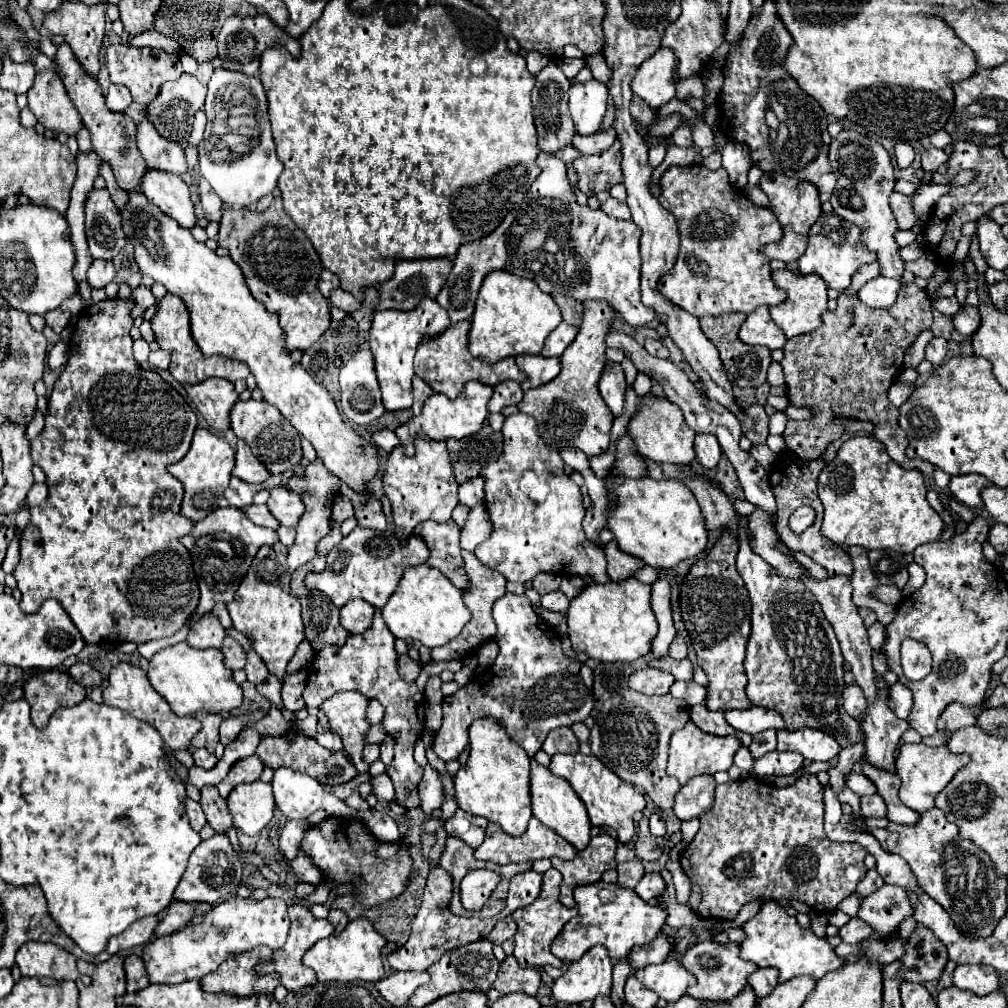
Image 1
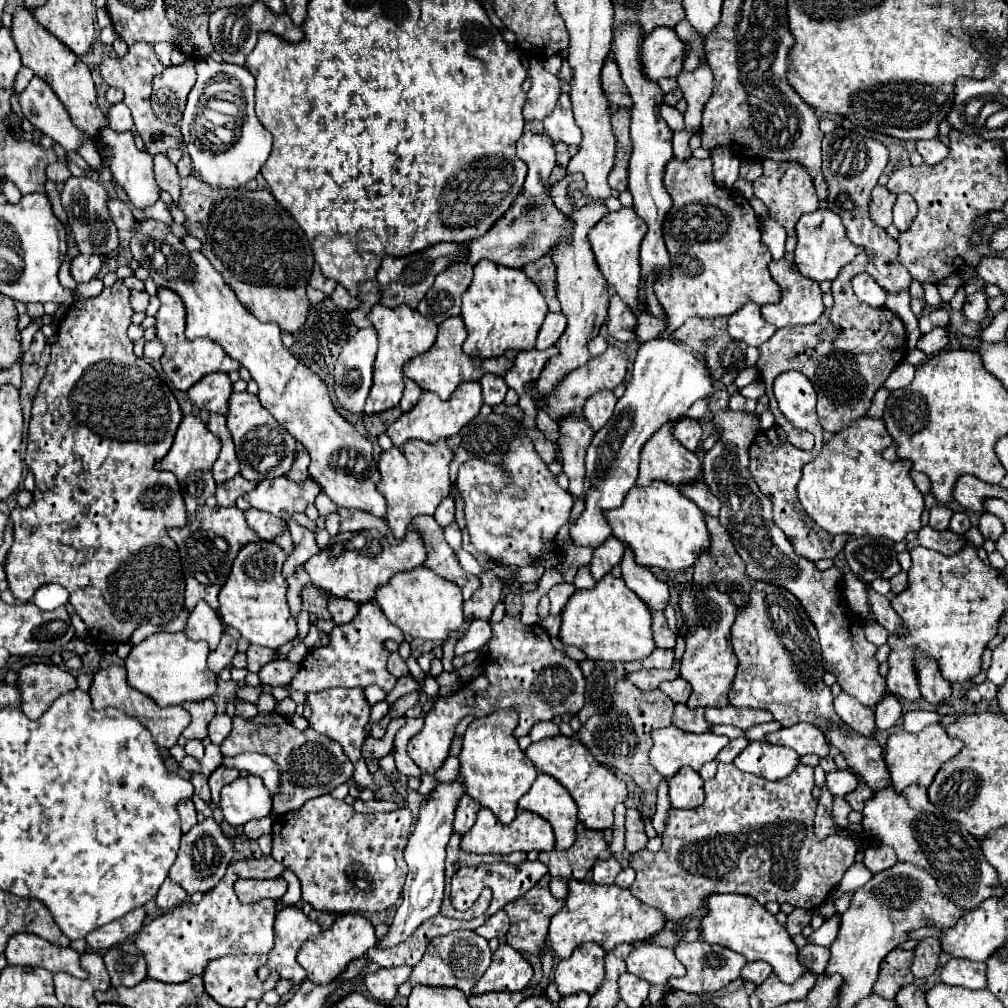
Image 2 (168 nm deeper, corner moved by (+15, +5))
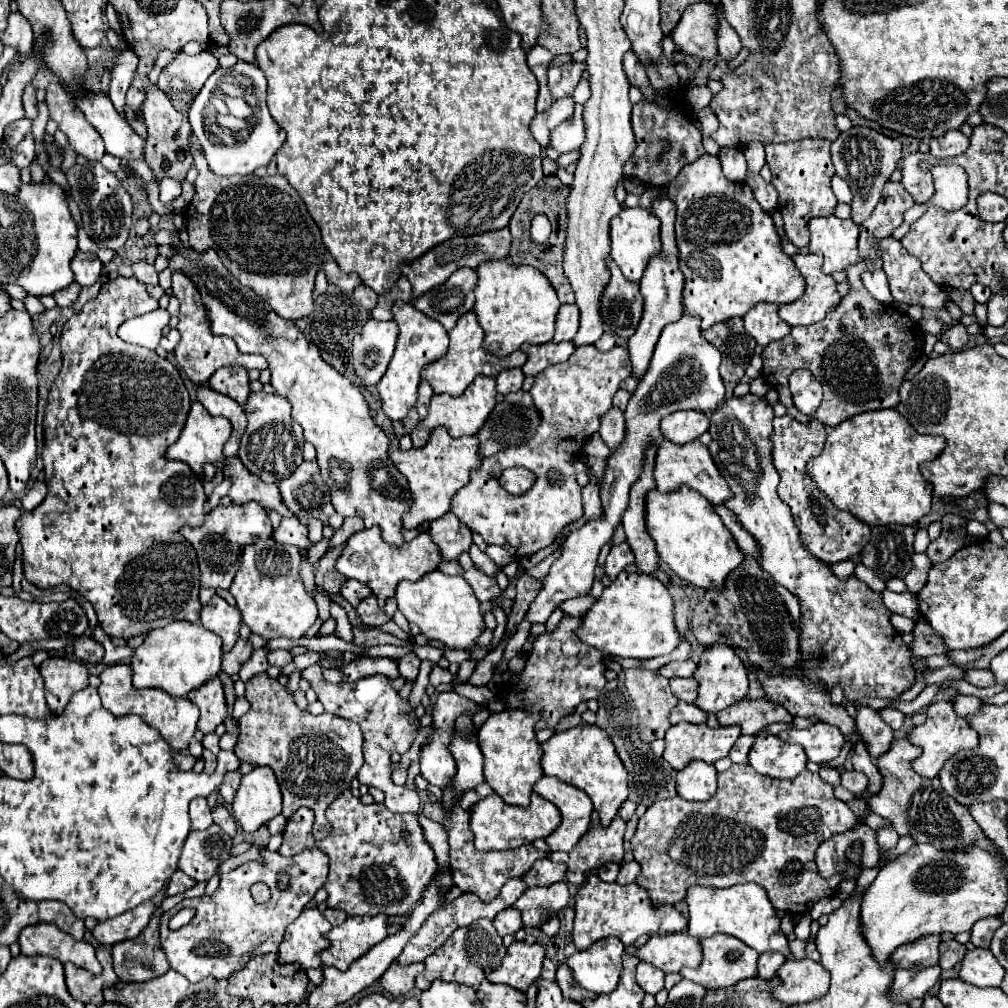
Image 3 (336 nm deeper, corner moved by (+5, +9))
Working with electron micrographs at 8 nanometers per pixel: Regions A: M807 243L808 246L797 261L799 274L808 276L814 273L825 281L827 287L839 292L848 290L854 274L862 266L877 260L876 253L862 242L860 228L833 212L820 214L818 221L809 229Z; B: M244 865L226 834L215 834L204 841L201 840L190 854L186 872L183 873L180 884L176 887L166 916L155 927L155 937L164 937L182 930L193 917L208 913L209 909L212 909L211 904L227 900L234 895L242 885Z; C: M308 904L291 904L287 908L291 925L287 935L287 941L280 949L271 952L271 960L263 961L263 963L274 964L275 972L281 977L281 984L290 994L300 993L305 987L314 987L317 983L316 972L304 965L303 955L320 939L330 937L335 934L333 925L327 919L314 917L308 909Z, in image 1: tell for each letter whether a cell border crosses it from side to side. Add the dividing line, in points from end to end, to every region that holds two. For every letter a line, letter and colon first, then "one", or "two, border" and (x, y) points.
A: one
B: two, border (174, 898), (184, 901), (202, 901), (210, 904)
C: one

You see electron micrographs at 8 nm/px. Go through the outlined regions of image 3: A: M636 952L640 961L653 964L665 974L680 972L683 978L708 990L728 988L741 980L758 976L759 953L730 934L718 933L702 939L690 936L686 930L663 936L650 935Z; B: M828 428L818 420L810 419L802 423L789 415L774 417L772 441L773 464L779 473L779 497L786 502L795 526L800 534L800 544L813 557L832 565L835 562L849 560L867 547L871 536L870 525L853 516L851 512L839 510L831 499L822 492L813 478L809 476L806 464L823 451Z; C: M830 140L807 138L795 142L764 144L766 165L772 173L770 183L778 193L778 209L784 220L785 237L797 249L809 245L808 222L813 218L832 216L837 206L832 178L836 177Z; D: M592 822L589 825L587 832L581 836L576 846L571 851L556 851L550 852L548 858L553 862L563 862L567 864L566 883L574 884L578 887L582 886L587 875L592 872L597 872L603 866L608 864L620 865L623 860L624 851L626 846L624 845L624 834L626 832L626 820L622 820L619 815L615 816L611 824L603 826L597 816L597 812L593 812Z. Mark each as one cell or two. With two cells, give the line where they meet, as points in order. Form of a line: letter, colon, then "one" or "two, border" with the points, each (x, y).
A: two, border (701, 939), (702, 956), (698, 966), (694, 968), (686, 967), (679, 971)
B: one
C: one
D: one

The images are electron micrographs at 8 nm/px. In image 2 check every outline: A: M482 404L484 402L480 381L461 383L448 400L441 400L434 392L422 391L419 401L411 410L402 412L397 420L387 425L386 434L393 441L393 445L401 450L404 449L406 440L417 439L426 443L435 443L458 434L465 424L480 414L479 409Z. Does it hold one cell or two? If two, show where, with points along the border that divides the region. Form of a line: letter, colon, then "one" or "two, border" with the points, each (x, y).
A: one

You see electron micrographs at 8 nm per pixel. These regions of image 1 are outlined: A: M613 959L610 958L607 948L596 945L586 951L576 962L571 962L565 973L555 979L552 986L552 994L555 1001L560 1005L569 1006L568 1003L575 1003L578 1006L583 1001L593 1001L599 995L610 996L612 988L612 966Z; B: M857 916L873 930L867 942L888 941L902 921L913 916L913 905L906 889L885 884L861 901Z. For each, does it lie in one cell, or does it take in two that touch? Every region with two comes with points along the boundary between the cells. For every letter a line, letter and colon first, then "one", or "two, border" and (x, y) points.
A: one
B: one

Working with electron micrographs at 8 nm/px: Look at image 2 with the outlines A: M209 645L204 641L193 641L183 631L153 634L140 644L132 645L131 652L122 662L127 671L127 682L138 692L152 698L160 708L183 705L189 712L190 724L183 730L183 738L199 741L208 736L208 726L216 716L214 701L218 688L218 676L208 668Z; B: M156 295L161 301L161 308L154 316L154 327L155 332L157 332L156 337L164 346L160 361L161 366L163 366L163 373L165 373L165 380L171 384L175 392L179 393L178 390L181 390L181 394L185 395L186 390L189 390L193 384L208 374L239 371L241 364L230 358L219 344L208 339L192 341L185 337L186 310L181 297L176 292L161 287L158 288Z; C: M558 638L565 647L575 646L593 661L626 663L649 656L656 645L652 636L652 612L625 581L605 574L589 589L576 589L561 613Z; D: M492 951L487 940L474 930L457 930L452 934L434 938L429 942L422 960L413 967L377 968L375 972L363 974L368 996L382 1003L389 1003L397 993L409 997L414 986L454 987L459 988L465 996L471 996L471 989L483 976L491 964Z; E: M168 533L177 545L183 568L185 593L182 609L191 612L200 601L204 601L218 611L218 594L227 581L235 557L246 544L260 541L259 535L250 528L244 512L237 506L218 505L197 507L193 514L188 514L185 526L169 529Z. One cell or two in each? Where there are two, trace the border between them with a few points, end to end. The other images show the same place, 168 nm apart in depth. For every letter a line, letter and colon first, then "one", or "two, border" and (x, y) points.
A: two, border (212, 698), (184, 701), (181, 704)
B: one
C: one
D: two, border (412, 967), (408, 978), (397, 987), (398, 992)
E: one

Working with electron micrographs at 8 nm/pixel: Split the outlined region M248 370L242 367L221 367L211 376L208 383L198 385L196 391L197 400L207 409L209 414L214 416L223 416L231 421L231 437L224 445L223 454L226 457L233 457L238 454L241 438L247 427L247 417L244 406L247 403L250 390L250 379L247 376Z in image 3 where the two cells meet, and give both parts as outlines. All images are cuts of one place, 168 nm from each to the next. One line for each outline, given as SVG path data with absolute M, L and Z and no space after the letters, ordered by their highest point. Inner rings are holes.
M221 367L211 376L208 383L220 394L230 396L240 406L245 406L249 397L250 379L248 370L242 367Z
M209 383L198 385L196 391L197 400L207 409L209 414L214 416L223 416L231 421L232 432L231 437L224 445L223 454L226 457L233 457L238 454L241 438L247 427L247 417L244 406L240 406L238 402L215 391L209 386Z

